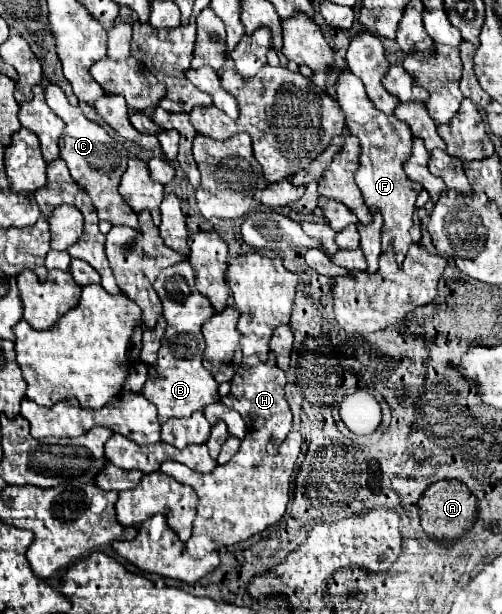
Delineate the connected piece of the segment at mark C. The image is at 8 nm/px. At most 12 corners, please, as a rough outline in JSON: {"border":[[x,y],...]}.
{"border":[[57,84],[47,106],[67,124],[59,142],[99,220],[139,228],[117,192],[127,150],[71,106]]}

